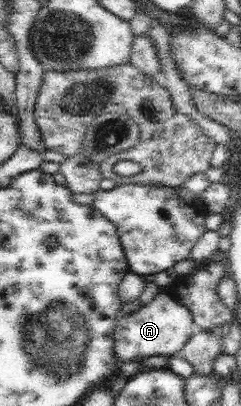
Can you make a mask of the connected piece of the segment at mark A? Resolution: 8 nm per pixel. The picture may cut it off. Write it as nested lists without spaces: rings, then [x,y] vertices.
[[[163,289],[154,300],[140,310],[121,315],[116,325],[117,355],[123,363],[127,360],[167,355],[173,357],[190,343],[197,327],[196,317],[187,305],[180,302],[171,292]]]

